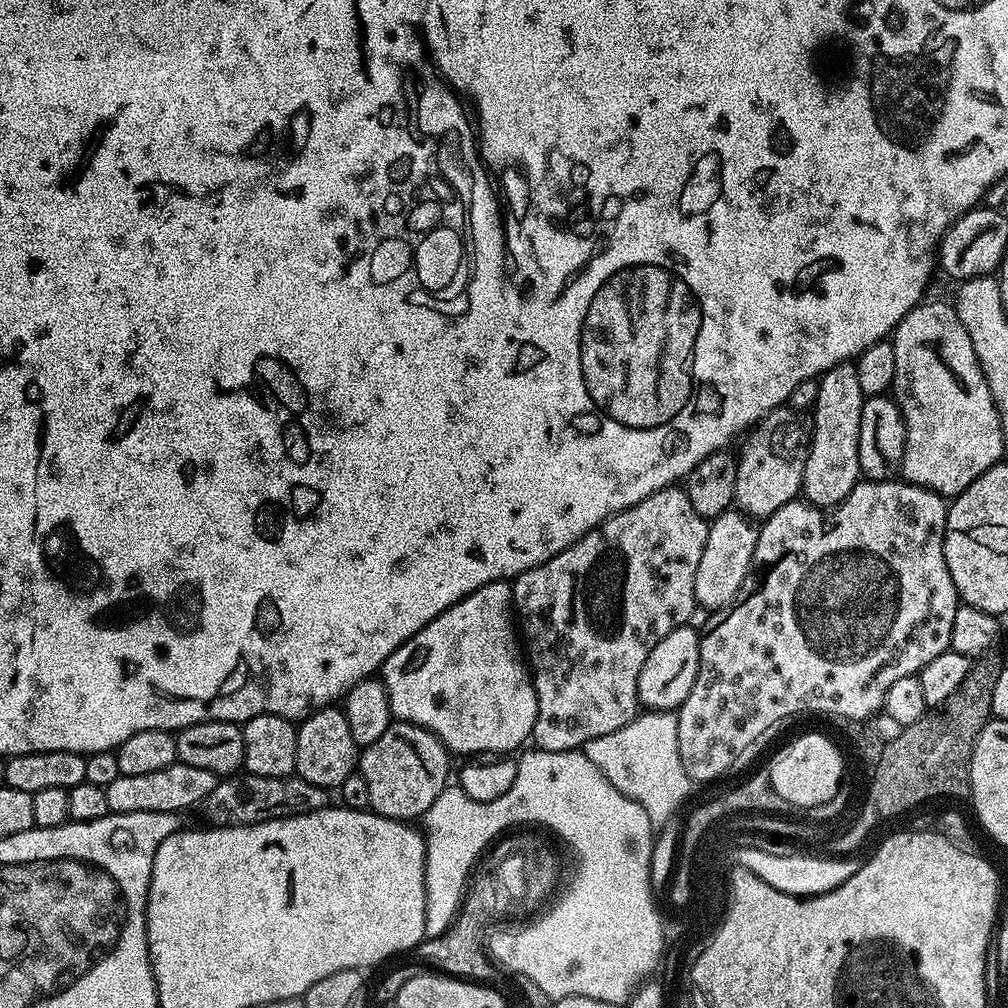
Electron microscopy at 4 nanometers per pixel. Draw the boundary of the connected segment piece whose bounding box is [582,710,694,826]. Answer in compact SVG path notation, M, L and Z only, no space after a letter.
M641 711L625 727L614 734L602 734L602 738L590 738L582 749L584 756L602 770L602 774L626 798L638 802L646 810L653 826L664 824L684 804L694 782L682 764L678 750L678 718L676 712Z

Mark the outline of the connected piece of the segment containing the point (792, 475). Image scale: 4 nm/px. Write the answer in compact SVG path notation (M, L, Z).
M799 411L768 412L743 437L744 445L736 456L736 480L732 484L735 507L749 518L767 518L784 504L801 495L800 482L808 457L810 424Z

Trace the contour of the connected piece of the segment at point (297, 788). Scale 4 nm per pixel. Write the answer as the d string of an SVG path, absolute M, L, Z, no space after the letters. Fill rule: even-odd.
M233 774L217 779L214 790L204 799L202 811L216 826L250 826L267 820L310 814L329 807L329 793L295 774L282 778L266 778L251 774Z

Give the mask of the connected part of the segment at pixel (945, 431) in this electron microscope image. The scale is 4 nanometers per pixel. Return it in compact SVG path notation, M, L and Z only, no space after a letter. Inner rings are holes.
M936 300L933 304L921 302L907 312L891 333L890 343L894 350L894 382L890 389L890 395L900 408L900 413L904 419L904 433L906 434L904 456L900 460L898 469L899 475L910 484L928 488L945 498L955 498L966 490L966 486L970 486L970 482L977 480L983 472L990 470L995 464L1001 463L1003 456L1000 455L1003 454L1004 444L1006 444L1006 437L1002 434L1002 426L998 418L998 410L994 406L994 398L990 394L990 386L986 386L986 378L982 374L978 358L970 346L970 334L966 334L966 326L962 326L955 307L951 303L943 304L942 301Z

